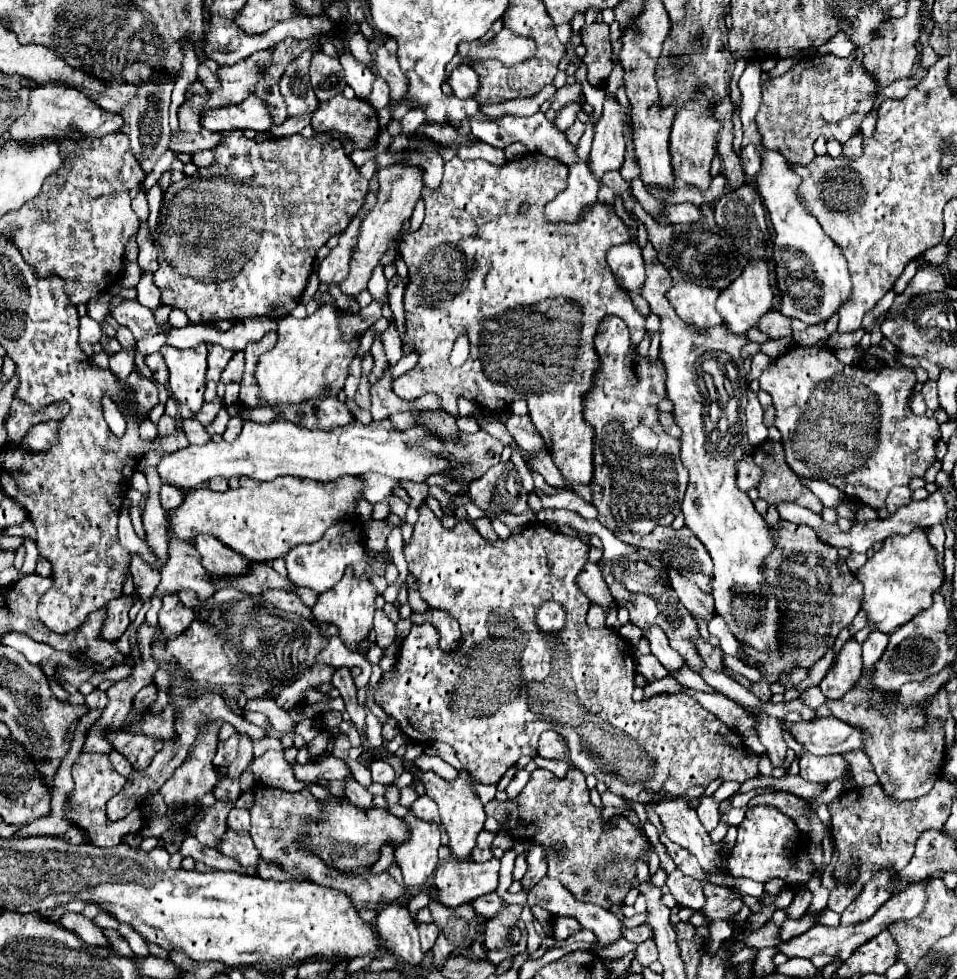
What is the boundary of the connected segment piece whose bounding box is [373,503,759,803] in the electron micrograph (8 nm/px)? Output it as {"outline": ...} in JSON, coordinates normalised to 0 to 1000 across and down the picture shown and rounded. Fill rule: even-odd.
{"outline":[[[440,514],[432,549],[423,555],[421,563],[427,583],[438,596],[442,614],[448,620],[471,624],[482,638],[482,655],[475,665],[461,665],[459,645],[450,636],[429,640],[429,647],[419,659],[415,679],[411,685],[400,687],[400,698],[390,710],[392,718],[415,734],[419,749],[429,757],[469,759],[494,796],[513,802],[519,800],[543,773],[561,772],[565,747],[576,745],[590,755],[595,761],[592,775],[609,788],[609,792],[622,792],[626,798],[630,796],[638,810],[647,814],[657,812],[657,816],[666,820],[684,820],[684,816],[691,814],[716,812],[718,806],[728,802],[739,804],[749,794],[772,800],[793,794],[793,771],[781,771],[776,759],[766,753],[766,747],[716,708],[689,708],[672,718],[659,714],[664,704],[661,665],[657,671],[657,659],[638,642],[618,642],[611,636],[618,614],[601,593],[615,571],[615,557],[607,551],[578,544],[567,538],[567,534],[555,534],[546,542],[534,544],[530,551],[509,553],[490,534],[480,532],[475,540],[463,540],[446,514]],[[549,577],[555,577],[555,581],[551,583]],[[569,614],[582,614],[592,624],[592,638],[582,649],[569,649],[559,638],[559,622]],[[534,653],[546,657],[542,675],[551,675],[555,694],[542,698],[542,706],[538,706],[534,718],[505,718],[505,722],[496,722],[496,726],[475,726],[475,714],[480,714],[475,702],[480,702],[484,685],[488,685],[496,673],[503,673],[505,663],[515,663],[519,669],[532,669],[530,657],[534,657]]]}

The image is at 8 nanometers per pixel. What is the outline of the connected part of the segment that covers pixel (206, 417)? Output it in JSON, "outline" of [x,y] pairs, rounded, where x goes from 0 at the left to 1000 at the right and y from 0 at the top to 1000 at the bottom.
{"outline":[[[227,406],[225,410],[220,410],[220,412],[214,412],[212,416],[210,416],[210,420],[206,420],[204,424],[202,424],[202,428],[206,428],[212,436],[216,436],[225,426],[227,426],[227,422],[229,422],[229,418],[231,418],[231,408]]]}

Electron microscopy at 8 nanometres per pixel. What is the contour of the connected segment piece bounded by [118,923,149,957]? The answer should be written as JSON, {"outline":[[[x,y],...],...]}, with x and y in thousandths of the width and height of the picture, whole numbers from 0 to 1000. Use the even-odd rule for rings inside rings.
{"outline":[[[131,943],[125,944],[123,952],[134,961],[136,968],[142,977],[153,978],[156,975],[154,963],[137,946]]]}

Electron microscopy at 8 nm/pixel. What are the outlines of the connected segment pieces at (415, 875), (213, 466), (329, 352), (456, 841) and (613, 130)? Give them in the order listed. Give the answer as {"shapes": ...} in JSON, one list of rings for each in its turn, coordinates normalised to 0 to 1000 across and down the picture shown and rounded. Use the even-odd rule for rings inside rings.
{"shapes":[[[[429,828],[421,835],[429,847],[429,857],[413,867],[413,879],[421,890],[421,900],[427,908],[438,908],[457,886],[457,867],[461,863],[459,843],[442,839]]],[[[298,428],[273,434],[266,430],[254,432],[248,450],[218,450],[216,455],[197,455],[183,463],[172,463],[164,473],[168,495],[183,495],[189,499],[206,499],[210,493],[218,493],[225,487],[260,487],[269,491],[283,491],[294,485],[308,485],[329,491],[348,491],[352,487],[379,483],[398,483],[411,489],[427,489],[442,493],[446,485],[465,481],[471,473],[463,463],[427,461],[417,448],[417,440],[409,436],[406,428],[379,434],[369,430],[363,436],[350,436],[346,440],[323,440],[306,434]]],[[[335,312],[327,322],[321,322],[319,326],[308,326],[300,322],[298,326],[289,326],[289,340],[292,348],[289,352],[275,361],[271,365],[269,377],[266,377],[266,389],[271,395],[271,410],[279,414],[308,414],[325,408],[335,408],[340,403],[352,403],[358,397],[361,385],[363,385],[363,375],[367,367],[371,365],[371,359],[375,354],[375,346],[361,350],[356,346],[356,338],[352,334],[354,330],[354,320],[346,312]]],[[[436,788],[436,794],[444,800],[446,804],[446,812],[459,822],[459,832],[461,832],[461,841],[465,843],[465,849],[469,853],[469,865],[471,871],[475,873],[475,877],[486,879],[492,873],[492,867],[496,865],[498,853],[505,849],[505,841],[507,841],[507,828],[505,822],[498,814],[498,810],[492,806],[492,802],[484,796],[484,794],[475,794],[471,798],[446,788],[440,790]]],[[[634,95],[630,117],[622,126],[622,140],[620,150],[615,158],[615,171],[622,179],[626,191],[630,177],[638,173],[649,173],[653,164],[653,142],[651,142],[651,130],[653,130],[653,115],[643,101],[643,97]]]]}

